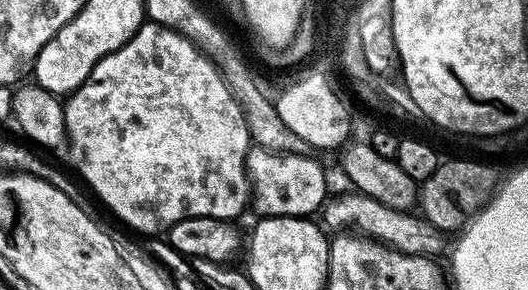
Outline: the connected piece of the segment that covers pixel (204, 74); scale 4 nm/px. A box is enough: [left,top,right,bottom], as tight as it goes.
[64,23,252,234]

